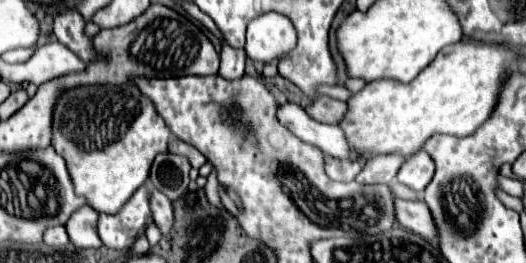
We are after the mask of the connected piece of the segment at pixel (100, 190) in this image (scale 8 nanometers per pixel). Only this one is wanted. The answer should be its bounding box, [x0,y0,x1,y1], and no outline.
[52,84,172,212]

